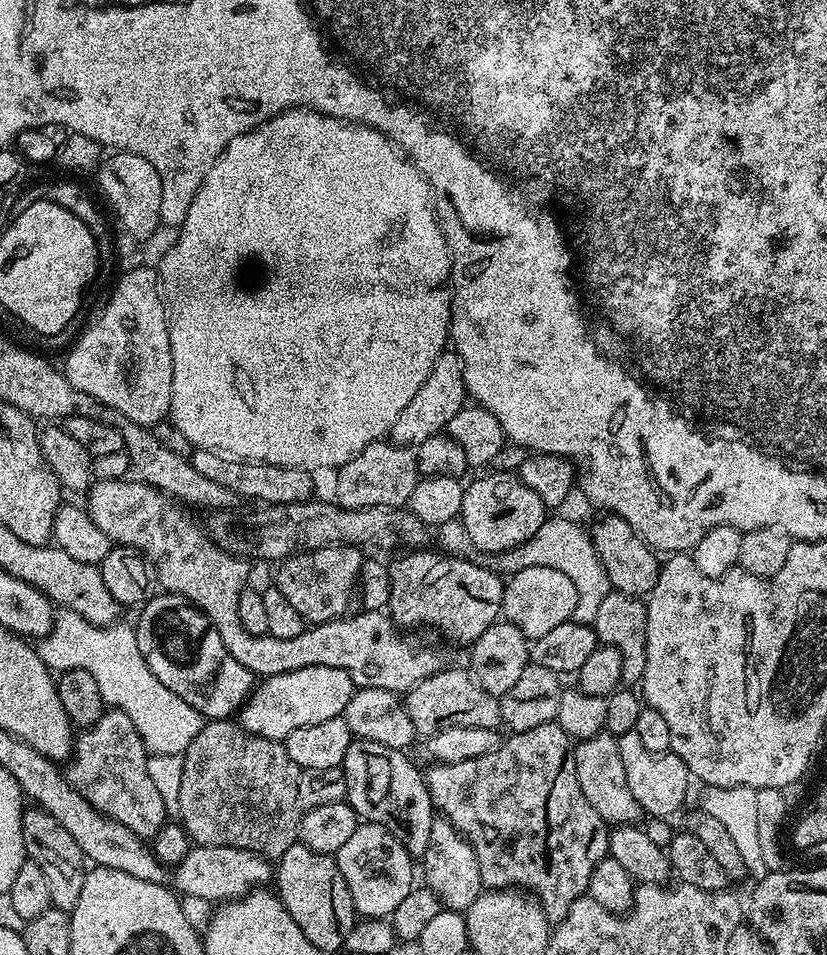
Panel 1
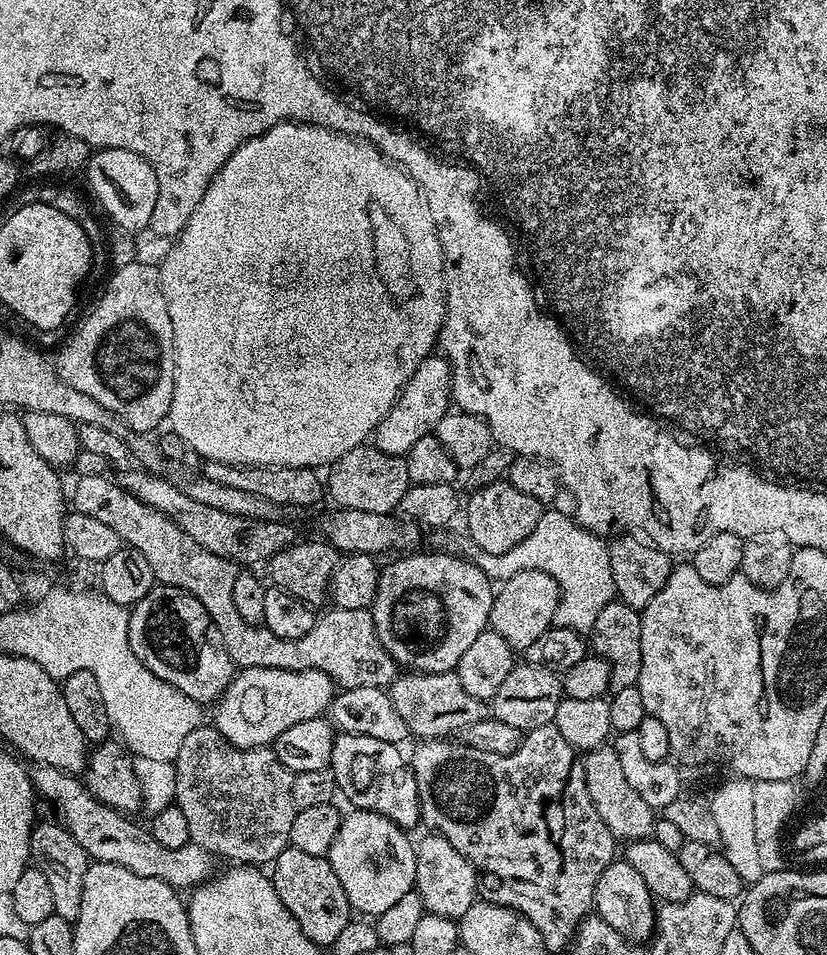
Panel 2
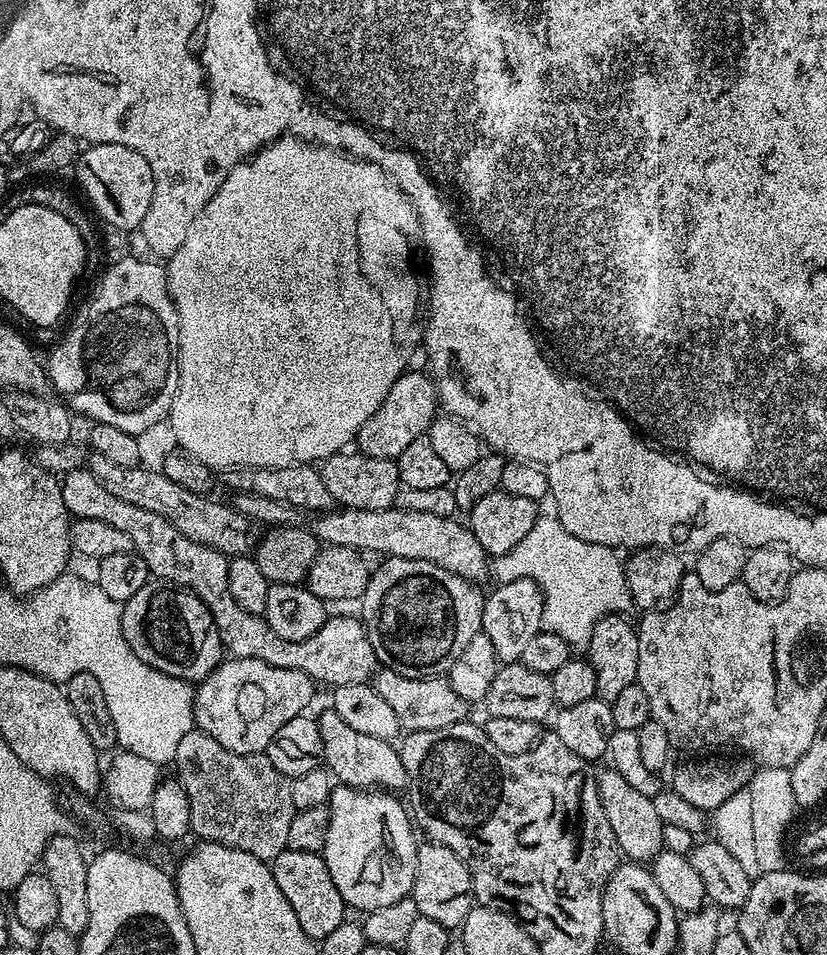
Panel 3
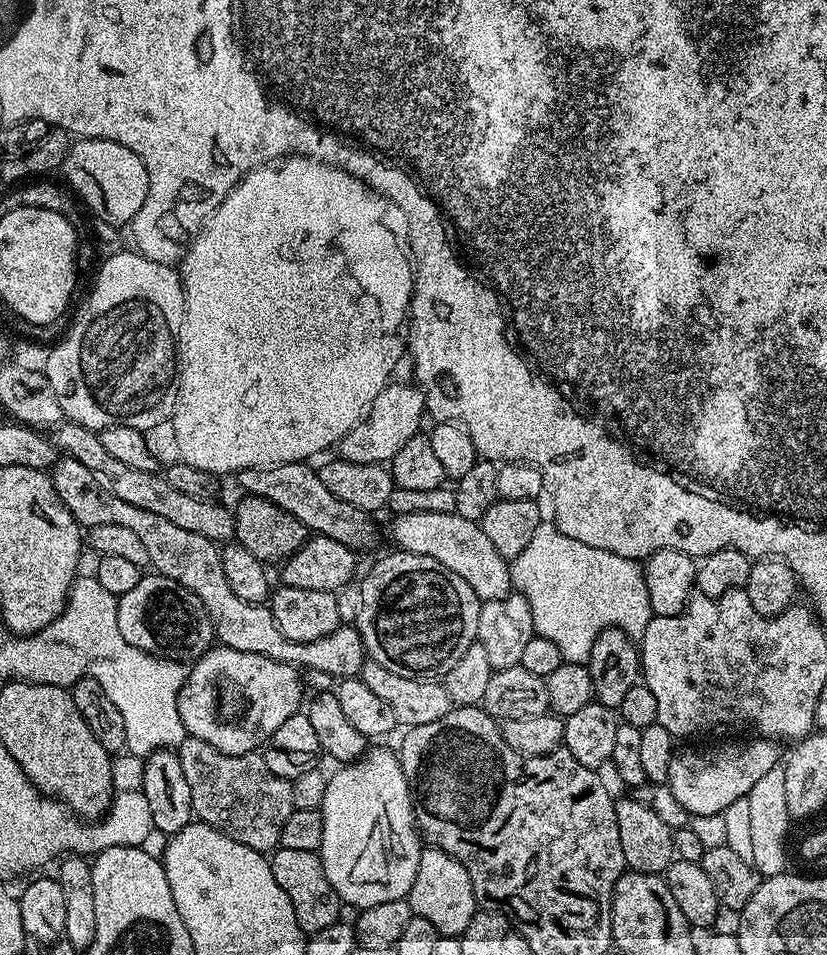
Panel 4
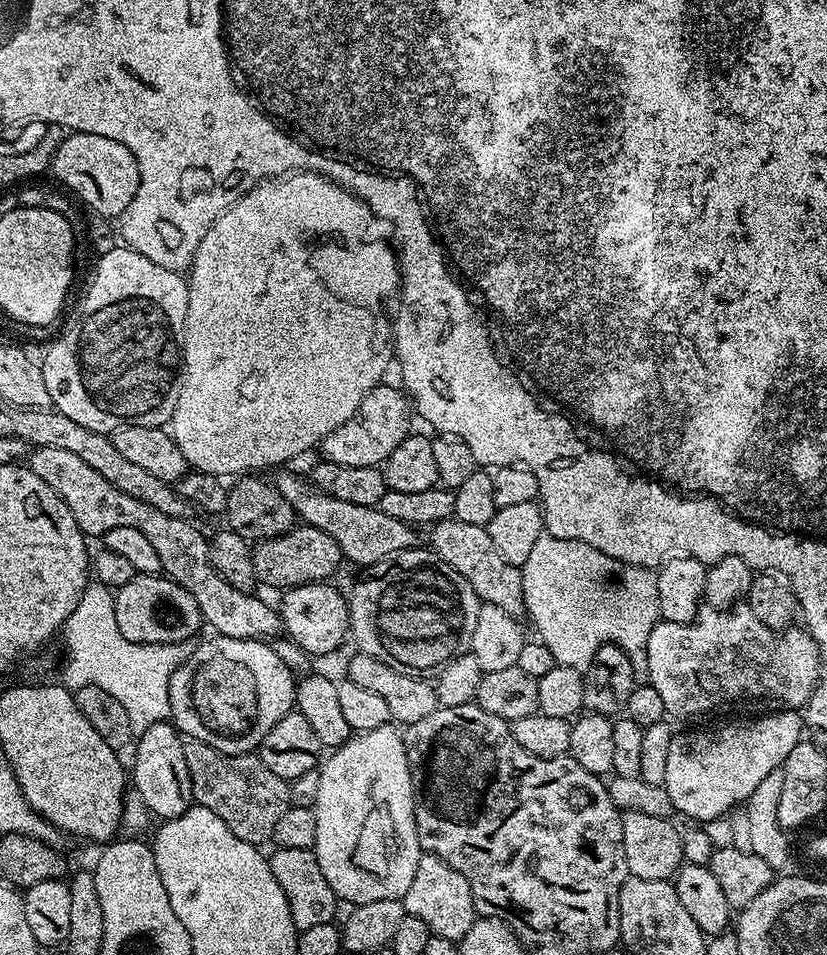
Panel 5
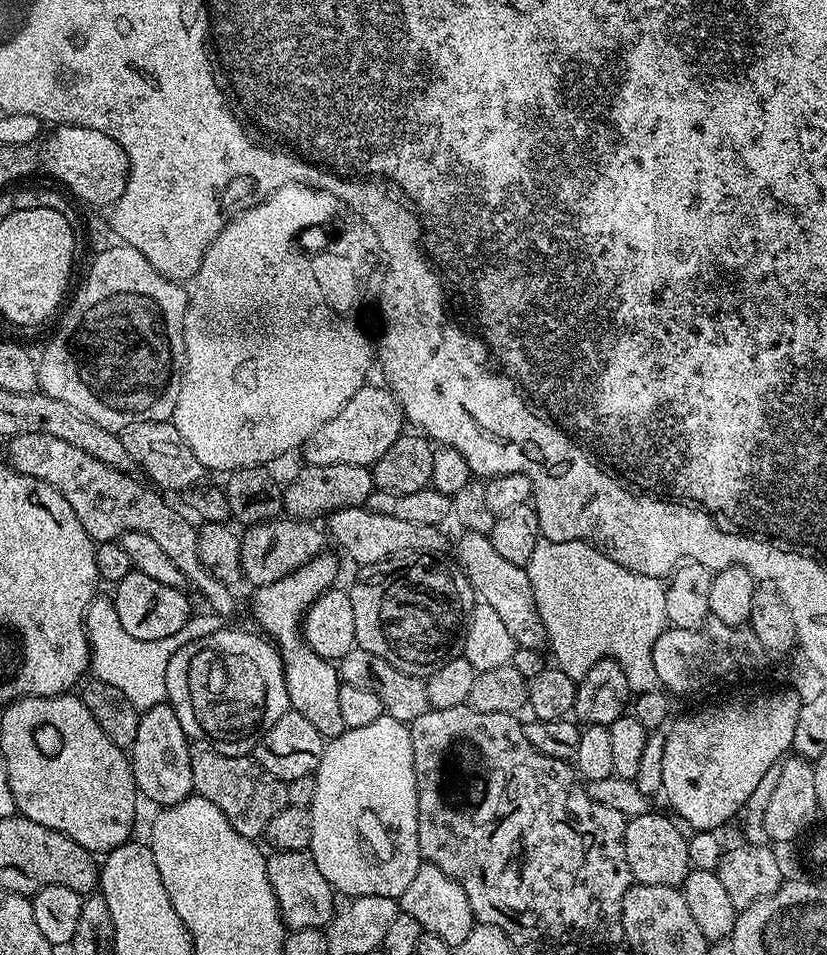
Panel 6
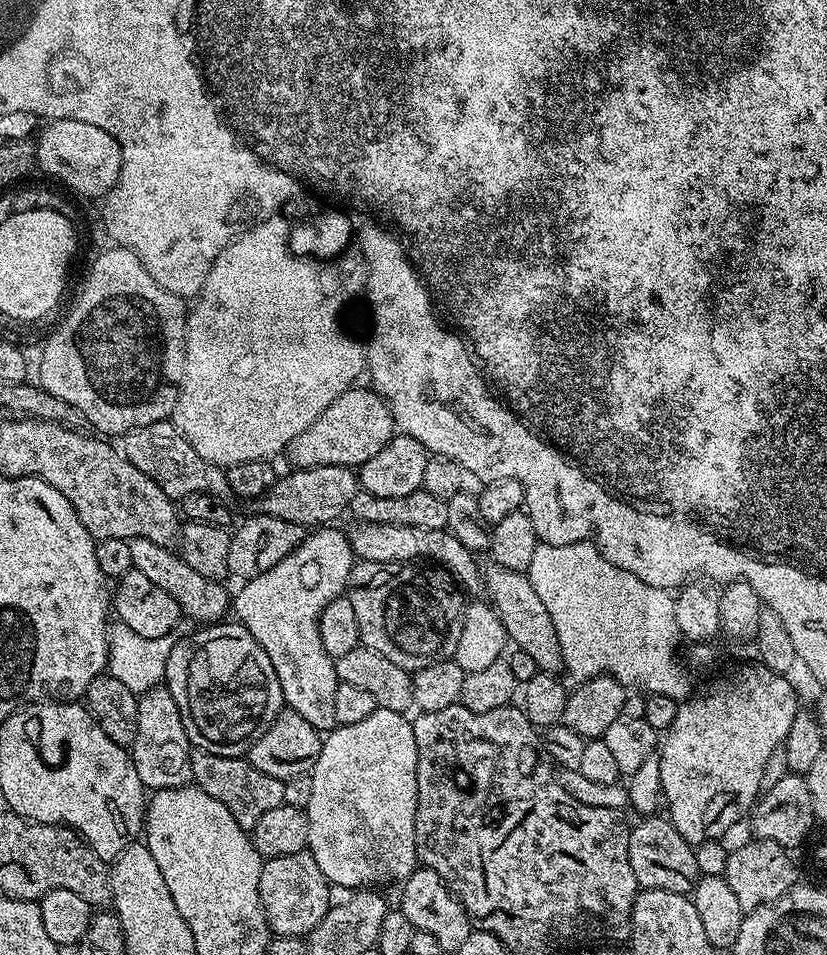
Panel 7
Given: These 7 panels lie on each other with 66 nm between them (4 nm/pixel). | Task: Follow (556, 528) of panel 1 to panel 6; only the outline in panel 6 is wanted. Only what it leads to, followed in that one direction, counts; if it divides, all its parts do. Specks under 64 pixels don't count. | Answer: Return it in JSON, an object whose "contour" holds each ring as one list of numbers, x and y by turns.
{"contour":[[542,538,538,542,538,546,534,546,534,554,530,554,530,562,526,567,530,578,530,586,532,587,532,597,538,606,538,614,546,626,546,634,548,635,547,647,549,649,552,648,552,656,556,659,553,660,555,667,564,671,571,680,579,682,600,660,616,660,618,666,622,666,622,674,626,674,626,682,633,693,649,692,661,687,658,674,654,670,654,642,658,642,658,638,664,633,665,628,669,627,668,615,666,614,666,584,661,577,647,576,646,574,638,574,637,572,626,570,626,566,618,566,618,562,614,562,607,554,599,552,591,544,585,544,583,540,550,542]]}

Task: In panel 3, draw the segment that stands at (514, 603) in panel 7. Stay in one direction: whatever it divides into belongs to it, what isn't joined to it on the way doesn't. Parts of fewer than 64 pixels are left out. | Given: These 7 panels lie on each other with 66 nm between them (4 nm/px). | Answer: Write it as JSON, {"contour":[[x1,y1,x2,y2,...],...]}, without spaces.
{"contour":[[390,507,386,510,358,510,357,508,341,508,316,514,307,521,309,532,316,535,321,545,337,548,346,546,355,548,361,554,377,552,377,557,410,558,422,562,434,562,464,580,481,582,489,579,490,560,486,550,482,550,478,538,474,538,467,523,451,516,436,514,418,514,418,510,402,510]]}

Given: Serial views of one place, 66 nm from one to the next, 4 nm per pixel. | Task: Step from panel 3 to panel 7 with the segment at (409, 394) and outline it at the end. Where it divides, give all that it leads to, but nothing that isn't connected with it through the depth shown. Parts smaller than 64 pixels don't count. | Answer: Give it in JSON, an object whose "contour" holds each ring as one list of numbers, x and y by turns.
{"contour":[[360,387,347,388,341,396,334,398,334,402,330,402,330,406,326,406,326,410,298,434,298,438,288,443,286,457,293,469,346,466,356,470,392,441,397,427,387,402,371,387]]}

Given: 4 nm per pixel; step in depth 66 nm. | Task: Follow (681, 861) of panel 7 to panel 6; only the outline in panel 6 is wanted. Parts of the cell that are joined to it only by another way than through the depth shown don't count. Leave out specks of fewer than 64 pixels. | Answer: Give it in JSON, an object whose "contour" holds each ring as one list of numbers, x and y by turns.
{"contour":[[650,810,641,816,631,817,625,823,626,862,632,871,632,879,637,884,680,888,688,877,692,868,688,853,688,836,680,833,676,829,677,821,671,815,668,816,659,816,656,810]]}

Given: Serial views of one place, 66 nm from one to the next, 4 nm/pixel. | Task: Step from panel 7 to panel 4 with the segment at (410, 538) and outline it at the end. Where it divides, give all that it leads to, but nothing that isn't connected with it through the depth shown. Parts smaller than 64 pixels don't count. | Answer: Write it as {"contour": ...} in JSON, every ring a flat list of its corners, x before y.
{"contour":[[307,463,283,464,273,468,243,468,238,480,245,493,261,496,274,506,285,508,298,522,308,528,309,533,334,538,334,542,342,542,342,546,353,550,372,548,376,544,376,524,369,513,358,506,350,506,350,502,342,502,322,486,319,471]]}

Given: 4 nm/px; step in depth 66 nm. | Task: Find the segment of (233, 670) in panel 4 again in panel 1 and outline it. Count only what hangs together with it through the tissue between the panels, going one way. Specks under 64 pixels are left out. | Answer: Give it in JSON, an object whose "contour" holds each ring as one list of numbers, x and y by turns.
{"contour":[[306,666,302,670,269,676,253,687,248,699,239,709,238,723,244,731,251,732,254,736,265,736,267,740,283,742,296,728,314,726,335,716,343,716,346,702,350,702,353,691,350,674,346,670,330,666]]}

